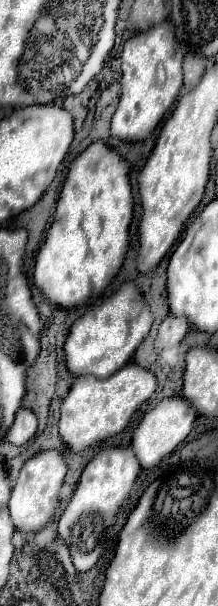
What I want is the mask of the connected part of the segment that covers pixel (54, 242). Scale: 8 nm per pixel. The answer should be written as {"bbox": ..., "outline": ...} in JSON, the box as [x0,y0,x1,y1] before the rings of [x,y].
{"bbox":[33,141,133,307],"outline":[[[103,141],[91,143],[67,171],[55,221],[35,259],[33,281],[59,307],[79,307],[93,293],[103,294],[123,265],[133,219],[129,161]]]}

